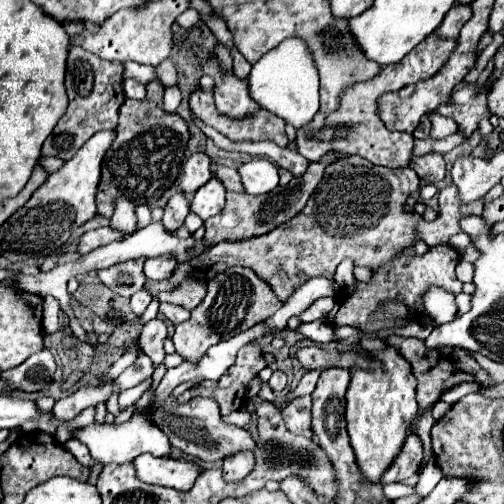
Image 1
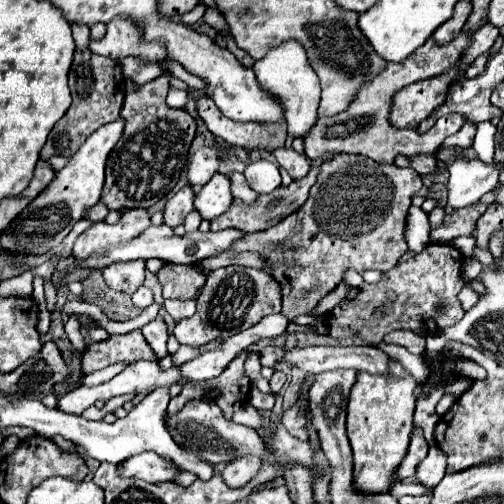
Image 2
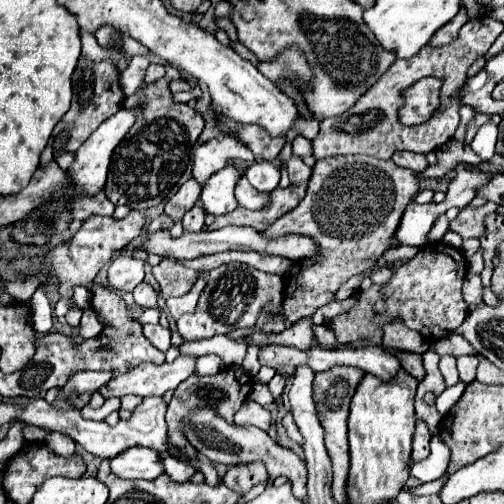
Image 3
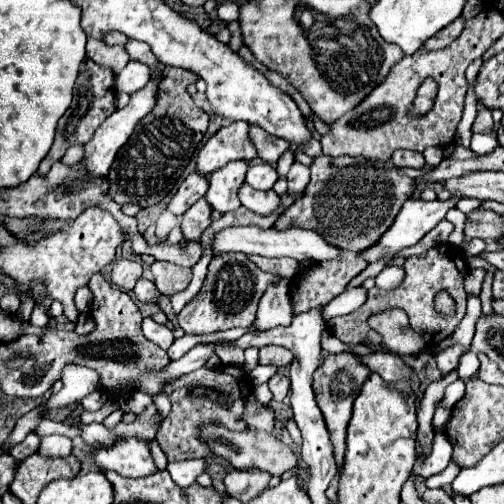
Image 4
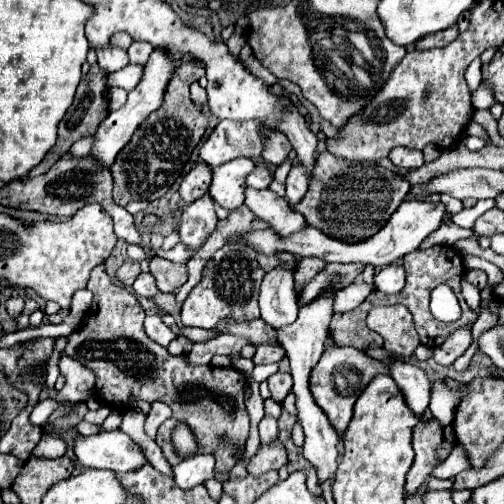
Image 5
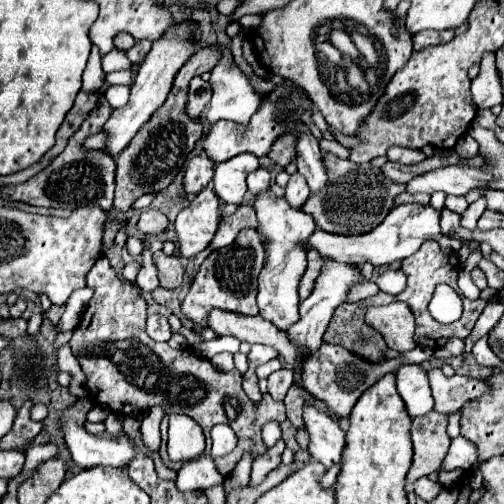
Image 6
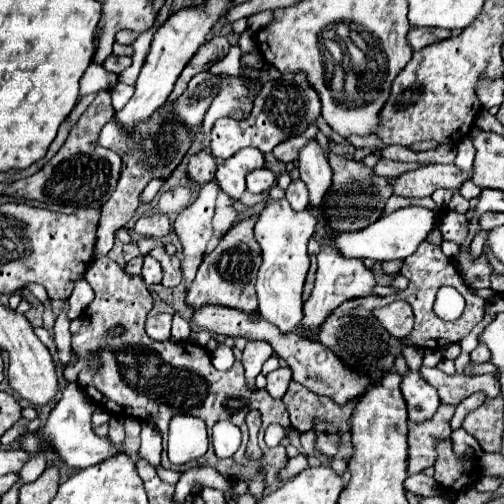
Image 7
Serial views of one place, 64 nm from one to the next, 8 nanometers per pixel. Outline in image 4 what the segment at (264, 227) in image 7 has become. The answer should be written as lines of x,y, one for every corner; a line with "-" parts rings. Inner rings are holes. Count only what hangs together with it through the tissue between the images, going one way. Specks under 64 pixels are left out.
244,184
238,192
242,206
246,206
248,210
262,214
262,216
270,216
274,210
280,208
280,196
274,190
254,190
252,186
-
278,276
276,282
268,284
254,322
256,330
270,330
276,326
288,326
294,318
292,298
290,298
290,280

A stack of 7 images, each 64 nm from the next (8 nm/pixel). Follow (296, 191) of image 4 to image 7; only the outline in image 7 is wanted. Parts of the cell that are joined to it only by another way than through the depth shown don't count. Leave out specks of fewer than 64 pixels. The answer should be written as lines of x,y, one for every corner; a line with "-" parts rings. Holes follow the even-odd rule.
292,180
292,184
286,190
286,200
294,210
306,210
308,208
308,190
302,180

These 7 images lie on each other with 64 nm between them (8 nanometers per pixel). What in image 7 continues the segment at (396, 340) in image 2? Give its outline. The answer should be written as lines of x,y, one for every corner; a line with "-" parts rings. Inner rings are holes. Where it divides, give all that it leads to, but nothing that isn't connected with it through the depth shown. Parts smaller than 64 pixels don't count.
396,300
384,308
376,308
374,316
380,320
380,324
394,336
394,338
404,338
410,334
412,324
414,324
414,316
412,316
412,308
402,302

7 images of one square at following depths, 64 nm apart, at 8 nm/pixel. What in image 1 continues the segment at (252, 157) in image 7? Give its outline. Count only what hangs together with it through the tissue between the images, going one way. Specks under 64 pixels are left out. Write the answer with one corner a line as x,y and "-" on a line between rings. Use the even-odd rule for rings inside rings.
212,178
200,190
196,190
196,194
192,196
192,202
190,202
190,210
194,214
198,214
202,220
208,220
208,218
220,214
224,204
226,204
226,188
220,180

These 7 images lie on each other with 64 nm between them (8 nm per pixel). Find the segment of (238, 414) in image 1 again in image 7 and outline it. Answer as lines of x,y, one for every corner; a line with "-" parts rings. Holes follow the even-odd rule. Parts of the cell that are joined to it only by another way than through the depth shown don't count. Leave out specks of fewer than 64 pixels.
270,424
266,428
266,438
264,440
266,440
268,448
274,448
274,446
278,446
282,442
284,436
286,436
286,430
280,424

